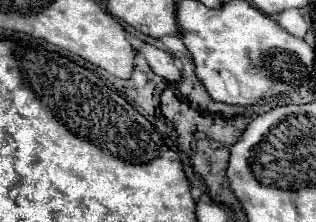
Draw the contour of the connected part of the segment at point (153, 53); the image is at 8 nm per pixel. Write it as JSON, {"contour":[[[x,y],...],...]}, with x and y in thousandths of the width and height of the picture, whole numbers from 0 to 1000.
{"contour":[[[456,194],[443,239],[462,257],[475,311],[494,338],[506,338],[506,347],[519,347],[525,365],[544,365],[544,374],[570,365],[570,284],[538,239],[525,239],[525,230],[475,203],[475,194]]]}

